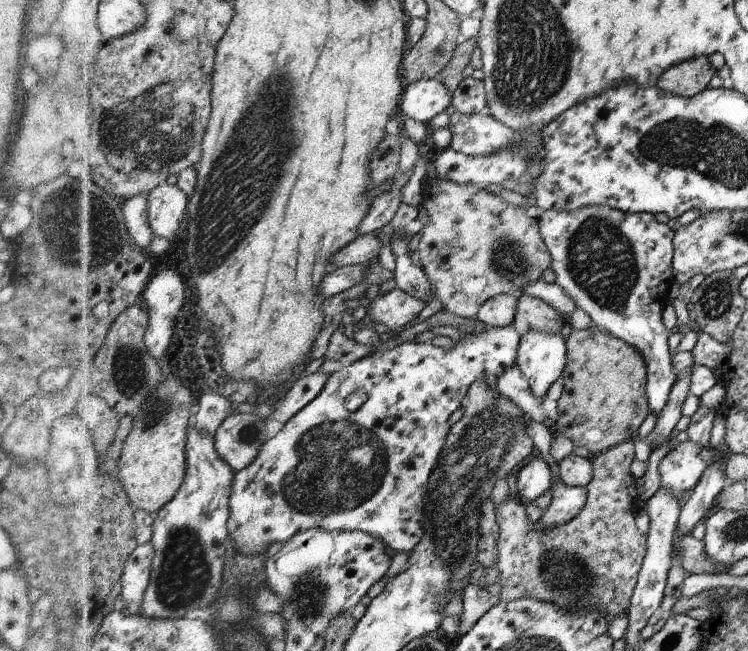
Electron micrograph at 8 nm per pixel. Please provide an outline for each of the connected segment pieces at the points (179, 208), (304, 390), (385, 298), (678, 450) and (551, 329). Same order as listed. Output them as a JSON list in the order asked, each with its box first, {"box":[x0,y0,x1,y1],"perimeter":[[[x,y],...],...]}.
[{"box":[150,182,191,240],"perimeter":[[[164,182],[150,193],[152,230],[164,238],[174,240],[188,216],[191,196],[180,188]]]},{"box":[270,370,332,425],"perimeter":[[[319,370],[316,373],[299,379],[293,385],[290,394],[284,396],[274,406],[270,418],[284,422],[286,425],[326,390],[330,376],[332,376],[332,373]]]},{"box":[360,287,425,332],"perimeter":[[[396,287],[388,294],[378,295],[372,300],[360,324],[371,327],[372,324],[380,322],[386,324],[392,332],[397,332],[417,318],[425,305],[420,298]]]},{"box":[659,439,722,499],"perimeter":[[[687,439],[677,442],[676,447],[659,462],[660,484],[666,490],[672,490],[676,499],[682,498],[684,492],[693,490],[706,470],[706,466],[722,458],[712,447],[702,448],[696,442]]]},{"box":[512,294,569,337],"perimeter":[[[526,294],[517,297],[512,325],[521,337],[532,331],[566,335],[569,330],[566,316],[556,312],[550,304]]]}]

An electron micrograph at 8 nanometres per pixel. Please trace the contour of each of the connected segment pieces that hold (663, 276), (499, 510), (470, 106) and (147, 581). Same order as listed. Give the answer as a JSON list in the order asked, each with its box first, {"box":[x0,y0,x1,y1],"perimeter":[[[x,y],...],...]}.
[{"box":[540,205,676,418],"perimeter":[[[588,205],[573,211],[550,209],[540,211],[540,234],[551,254],[551,268],[556,274],[555,283],[564,288],[564,292],[574,300],[594,324],[614,338],[630,344],[640,352],[647,366],[647,397],[651,413],[660,418],[660,412],[670,400],[672,386],[675,386],[676,374],[672,366],[672,356],[668,352],[668,328],[660,328],[662,308],[668,302],[668,290],[674,281],[674,232],[668,224],[656,222],[650,213],[628,213],[606,205]]]},{"box":[495,440,646,622],"perimeter":[[[633,440],[623,441],[592,459],[592,482],[586,486],[587,499],[580,514],[562,526],[550,530],[536,530],[536,521],[532,522],[525,513],[525,502],[519,498],[508,498],[495,507],[499,536],[498,580],[502,586],[500,601],[512,601],[518,598],[538,598],[552,602],[564,608],[570,614],[606,610],[606,618],[611,622],[627,612],[631,606],[635,586],[639,582],[643,561],[646,560],[646,536],[638,532],[634,518],[638,502],[633,491],[637,480],[630,473],[630,464],[635,457]]]},{"box":[452,79,486,113],"perimeter":[[[462,79],[452,94],[452,105],[459,113],[479,113],[486,106],[486,89],[480,79]]]},{"box":[119,541,156,615],"perimeter":[[[152,541],[139,545],[126,562],[119,590],[125,598],[130,615],[142,615],[142,606],[153,577],[156,546]]]}]

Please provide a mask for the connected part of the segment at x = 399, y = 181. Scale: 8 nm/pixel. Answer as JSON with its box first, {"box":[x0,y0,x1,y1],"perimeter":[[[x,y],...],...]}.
{"box":[356,172,410,237],"perimeter":[[[405,172],[400,174],[394,179],[394,184],[388,192],[384,194],[378,194],[376,200],[370,205],[368,214],[364,216],[364,220],[358,224],[356,228],[356,234],[358,237],[364,236],[364,234],[374,233],[376,230],[388,229],[388,225],[391,224],[392,218],[400,204],[402,203],[402,188],[406,186],[406,182],[410,180],[410,173]]]}

